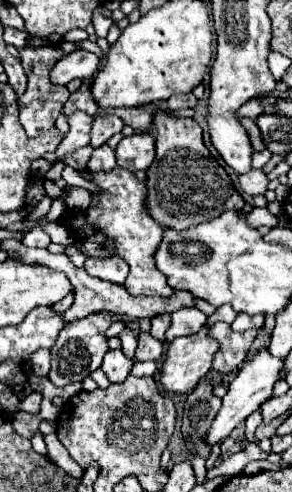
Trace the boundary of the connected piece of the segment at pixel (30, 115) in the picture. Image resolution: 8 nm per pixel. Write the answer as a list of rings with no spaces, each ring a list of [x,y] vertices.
[[[27,44],[25,48],[19,50],[19,60],[27,72],[27,78],[29,78],[29,88],[27,88],[25,96],[21,96],[21,100],[19,100],[19,120],[29,136],[39,136],[39,134],[47,132],[49,128],[53,128],[65,100],[69,100],[69,90],[65,86],[53,86],[49,82],[51,68],[63,56],[65,56],[63,50],[59,46],[53,46],[53,44],[43,44],[39,48]]]

